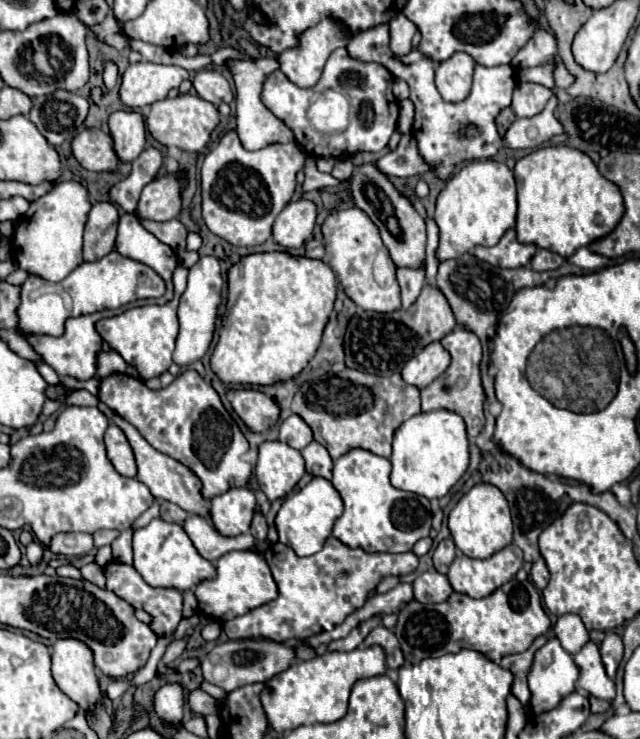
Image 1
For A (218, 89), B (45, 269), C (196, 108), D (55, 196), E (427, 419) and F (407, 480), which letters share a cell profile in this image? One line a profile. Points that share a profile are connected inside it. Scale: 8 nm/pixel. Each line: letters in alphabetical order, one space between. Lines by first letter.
A
B D
C
E F

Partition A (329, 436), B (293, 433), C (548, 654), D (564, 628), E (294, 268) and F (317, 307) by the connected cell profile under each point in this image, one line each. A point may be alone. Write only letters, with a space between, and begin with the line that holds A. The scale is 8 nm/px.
A
B
C
D
E F

